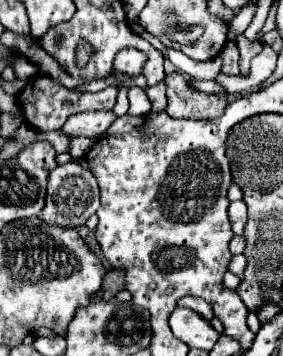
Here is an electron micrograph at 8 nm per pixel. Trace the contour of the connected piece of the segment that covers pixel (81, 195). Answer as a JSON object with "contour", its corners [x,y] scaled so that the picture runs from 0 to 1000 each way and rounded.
{"contour":[[[251,455],[230,466],[201,466],[173,489],[166,562],[145,596],[145,618],[159,618],[159,629],[201,629],[216,640],[279,640],[300,635],[314,607],[329,607],[343,584],[350,584],[350,522],[336,494],[307,472],[279,466],[272,455]]]}

